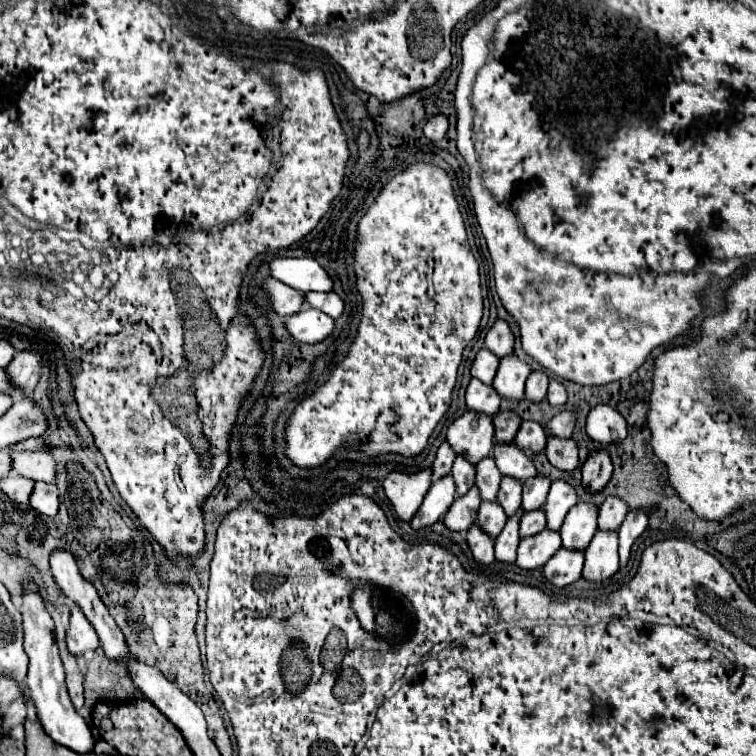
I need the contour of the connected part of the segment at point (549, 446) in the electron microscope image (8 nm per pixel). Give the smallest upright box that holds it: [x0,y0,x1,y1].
[544,437,578,471]

